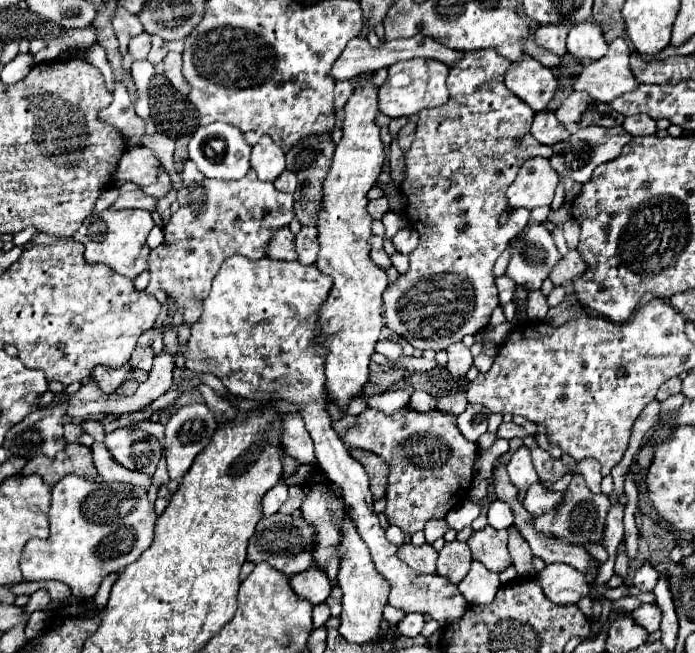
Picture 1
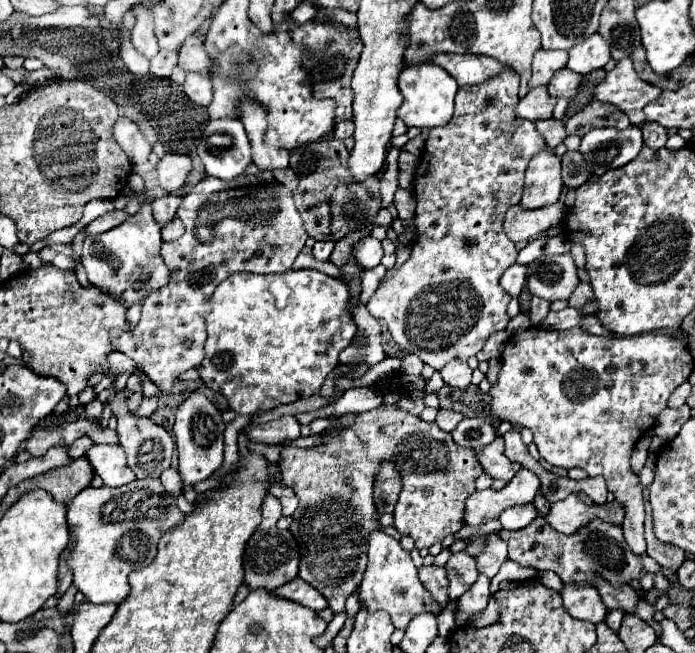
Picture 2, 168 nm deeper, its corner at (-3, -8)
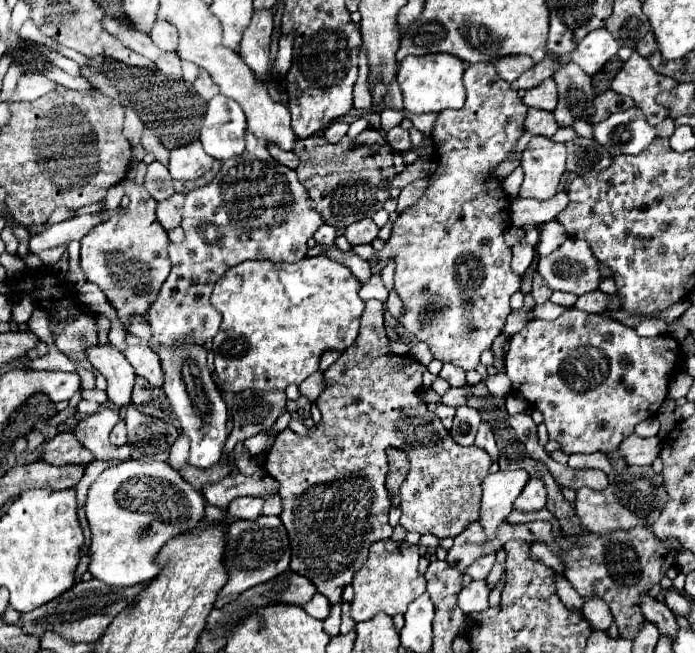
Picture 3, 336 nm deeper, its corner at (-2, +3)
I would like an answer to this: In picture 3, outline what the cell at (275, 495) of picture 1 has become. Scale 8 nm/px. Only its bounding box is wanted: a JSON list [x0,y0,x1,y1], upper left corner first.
[227,496,263,520]

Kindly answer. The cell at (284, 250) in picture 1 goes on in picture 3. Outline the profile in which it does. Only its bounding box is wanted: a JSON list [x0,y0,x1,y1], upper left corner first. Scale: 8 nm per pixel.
[325,246,371,282]

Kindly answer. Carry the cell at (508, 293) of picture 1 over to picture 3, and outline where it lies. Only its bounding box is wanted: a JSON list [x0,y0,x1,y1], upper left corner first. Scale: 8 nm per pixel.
[511,238,535,276]

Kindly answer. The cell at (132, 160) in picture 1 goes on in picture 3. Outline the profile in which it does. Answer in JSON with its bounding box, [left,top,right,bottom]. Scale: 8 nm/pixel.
[169,142,213,180]

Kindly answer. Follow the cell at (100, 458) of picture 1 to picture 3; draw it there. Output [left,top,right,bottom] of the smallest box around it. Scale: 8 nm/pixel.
[73,408,129,460]

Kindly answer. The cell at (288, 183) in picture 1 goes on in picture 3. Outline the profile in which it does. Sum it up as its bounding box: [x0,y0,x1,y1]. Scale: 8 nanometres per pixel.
[267,144,299,168]

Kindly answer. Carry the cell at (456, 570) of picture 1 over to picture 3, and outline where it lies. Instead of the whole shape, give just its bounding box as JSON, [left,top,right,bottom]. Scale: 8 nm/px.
[465,552,495,580]

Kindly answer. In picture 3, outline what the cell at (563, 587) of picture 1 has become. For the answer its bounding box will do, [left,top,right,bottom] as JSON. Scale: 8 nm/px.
[583,598,613,632]

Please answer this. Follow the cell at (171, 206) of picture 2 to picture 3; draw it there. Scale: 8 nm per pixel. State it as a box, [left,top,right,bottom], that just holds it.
[157,194,185,230]

